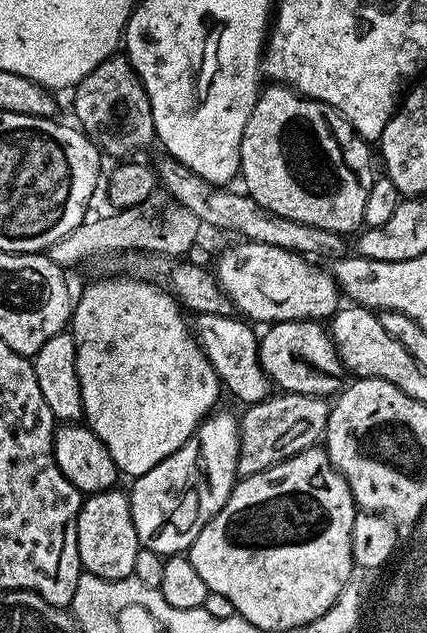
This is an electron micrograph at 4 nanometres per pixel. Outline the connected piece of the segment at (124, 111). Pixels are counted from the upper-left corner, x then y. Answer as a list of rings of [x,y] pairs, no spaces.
[[[113,56],[98,64],[90,76],[74,87],[73,94],[76,95],[72,98],[72,110],[76,113],[79,129],[89,135],[107,157],[109,154],[116,158],[112,160],[139,155],[136,153],[146,149],[157,137],[146,88],[142,88],[136,69],[128,63],[127,57]]]

